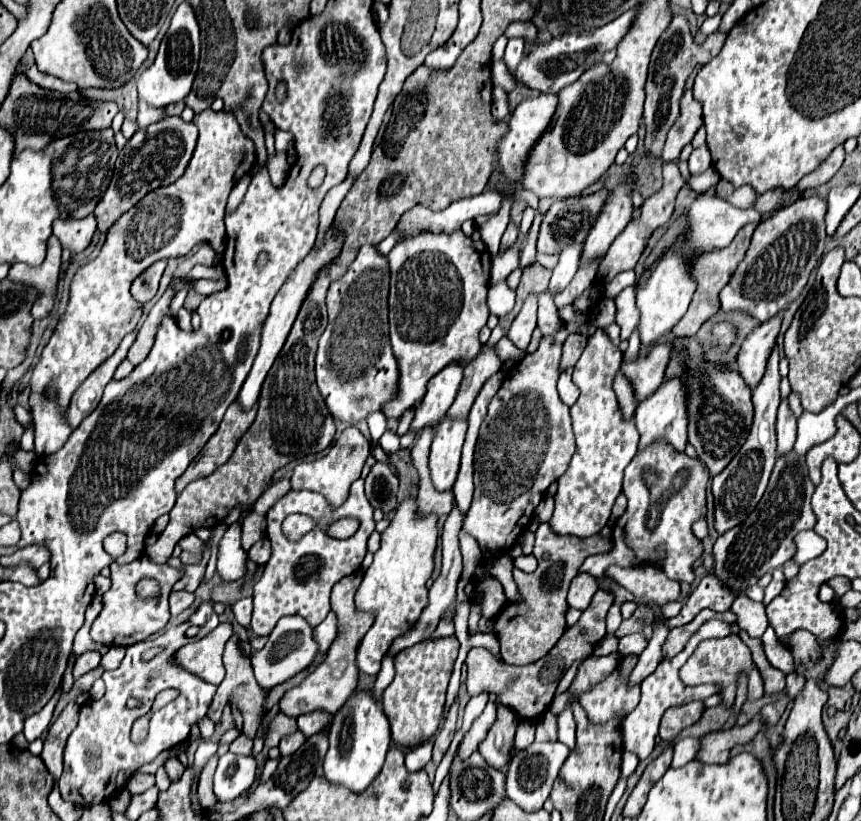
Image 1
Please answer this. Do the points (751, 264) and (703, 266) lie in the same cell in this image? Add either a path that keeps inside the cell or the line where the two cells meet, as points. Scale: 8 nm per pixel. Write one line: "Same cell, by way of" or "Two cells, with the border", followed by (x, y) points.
Two cells, with the border (720, 311), (720, 291), (728, 284), (736, 267), (746, 256), (746, 251), (750, 246), (757, 224)

